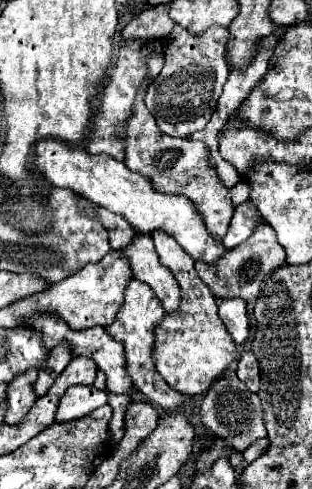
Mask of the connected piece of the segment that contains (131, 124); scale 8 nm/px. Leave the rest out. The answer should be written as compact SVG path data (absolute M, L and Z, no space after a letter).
M154 48L156 52L148 56L148 80L142 82L142 90L138 90L138 98L134 100L132 116L126 120L126 138L124 138L124 164L152 180L154 190L164 194L182 194L184 198L190 198L194 202L198 214L202 216L208 232L214 240L222 242L226 236L230 218L232 218L232 206L228 200L228 188L224 188L216 176L216 172L208 166L208 150L202 142L194 142L190 138L170 138L162 134L154 122L154 116L150 110L146 110L144 94L146 86L154 82L154 78L160 74L164 66L164 50Z

